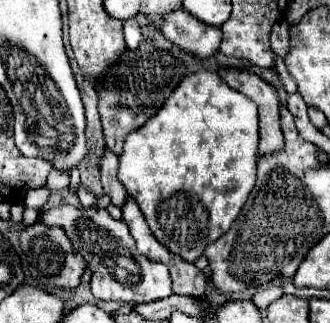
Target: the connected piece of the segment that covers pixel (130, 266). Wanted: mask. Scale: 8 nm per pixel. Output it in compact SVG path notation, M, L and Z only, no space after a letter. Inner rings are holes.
M59 205L51 211L47 211L41 219L43 223L57 225L65 229L67 237L75 245L77 251L85 257L87 265L93 269L91 277L91 291L95 299L105 299L105 301L125 301L125 303L149 303L157 299L165 299L171 295L171 277L165 265L149 261L143 257L137 247L135 239L129 233L129 227L125 221L115 221L105 209L75 209L71 205ZM117 267L127 271L125 281L117 279Z

